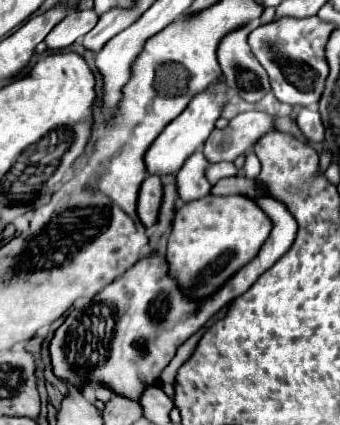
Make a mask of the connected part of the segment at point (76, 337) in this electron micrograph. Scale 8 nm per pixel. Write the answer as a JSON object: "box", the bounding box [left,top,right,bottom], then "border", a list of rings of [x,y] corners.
{"box":[48,196,298,401],"border":[[[268,196],[254,197],[254,201],[260,203],[272,221],[270,237],[260,253],[212,293],[208,301],[188,301],[188,297],[180,293],[176,281],[168,277],[168,261],[164,253],[152,253],[152,263],[132,265],[122,277],[104,287],[86,309],[74,309],[68,313],[48,345],[54,375],[66,385],[76,377],[84,377],[90,379],[90,383],[104,385],[114,393],[140,401],[142,391],[160,379],[160,373],[172,361],[176,349],[200,331],[224,305],[246,293],[254,281],[292,247],[298,225],[286,206]]]}

